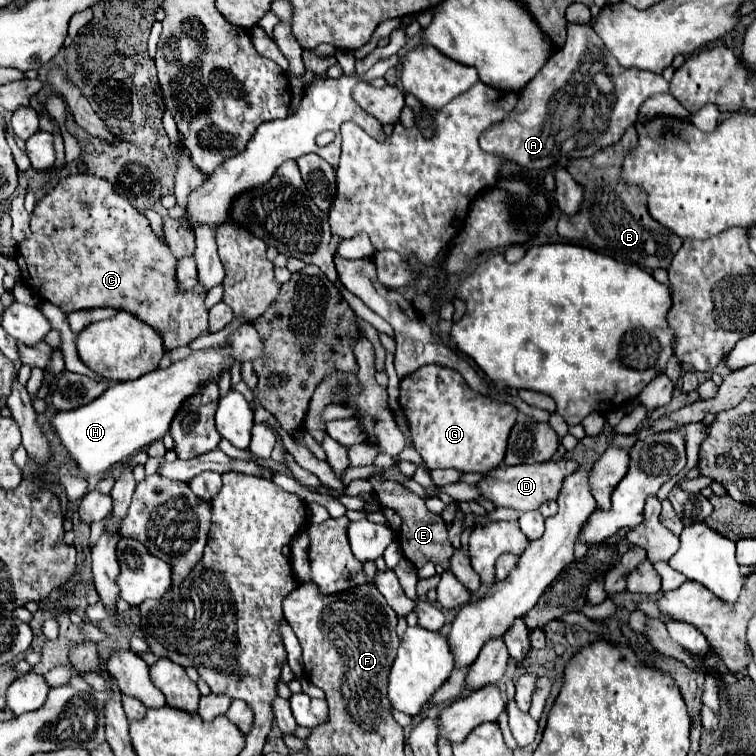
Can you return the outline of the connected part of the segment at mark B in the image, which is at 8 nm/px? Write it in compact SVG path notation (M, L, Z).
M630 127L616 145L600 149L588 159L574 159L568 163L568 173L584 187L584 201L574 215L560 215L558 235L572 241L586 241L604 255L614 257L622 263L632 263L644 269L668 269L682 239L652 219L646 207L646 193L638 185L628 185L622 181L622 163L628 151L636 147L638 133Z

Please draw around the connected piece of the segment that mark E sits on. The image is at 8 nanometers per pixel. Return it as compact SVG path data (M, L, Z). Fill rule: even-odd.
M370 477L368 481L372 483L374 495L376 495L380 507L392 509L402 519L402 531L398 535L398 541L400 541L400 547L402 547L402 553L406 555L406 559L412 561L416 569L424 567L426 563L442 565L444 569L448 569L448 563L450 563L450 557L452 557L454 549L452 549L452 545L448 541L448 529L446 529L446 523L442 521L442 517L432 513L432 511L428 511L424 499L418 497L416 493L408 491L398 481L380 479L380 477Z

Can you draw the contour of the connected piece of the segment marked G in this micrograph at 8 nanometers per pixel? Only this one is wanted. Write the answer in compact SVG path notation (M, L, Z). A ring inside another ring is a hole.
M424 365L400 381L400 405L408 419L414 447L430 471L452 467L462 473L488 473L496 469L506 451L518 409L472 391L458 371L442 365Z

